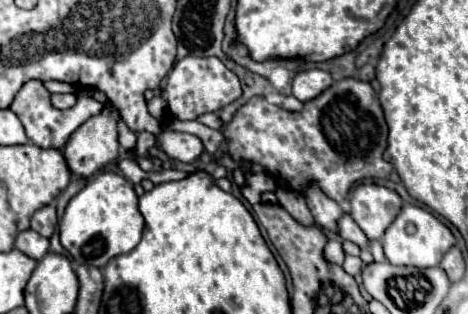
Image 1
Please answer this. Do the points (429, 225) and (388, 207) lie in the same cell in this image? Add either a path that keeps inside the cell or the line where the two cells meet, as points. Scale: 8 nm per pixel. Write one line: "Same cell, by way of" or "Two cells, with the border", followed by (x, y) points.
Two cells, with the border (380, 242), (386, 229), (388, 229), (401, 211), (403, 202)

